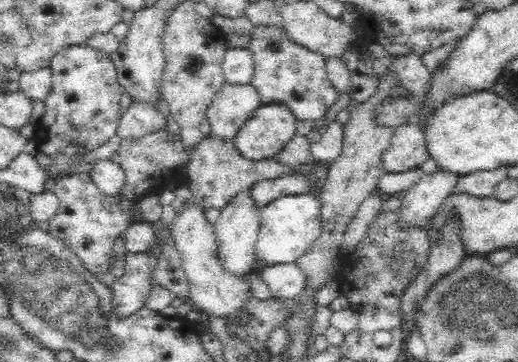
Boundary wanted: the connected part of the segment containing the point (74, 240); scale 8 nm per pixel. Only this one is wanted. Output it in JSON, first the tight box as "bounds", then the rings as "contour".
{"bounds":[48,173,132,273],"contour":[[[87,173],[66,175],[55,180],[53,190],[58,198],[56,215],[49,220],[48,231],[71,246],[72,251],[92,273],[106,273],[111,264],[111,253],[116,240],[132,223],[116,197],[102,193]]]}

